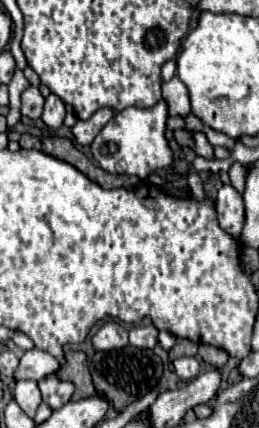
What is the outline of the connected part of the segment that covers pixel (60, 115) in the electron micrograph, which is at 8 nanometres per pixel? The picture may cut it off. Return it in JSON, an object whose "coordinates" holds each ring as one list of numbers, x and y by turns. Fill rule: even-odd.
{"coordinates":[[51,94,47,100,45,100,45,110,43,110,43,122,49,126,49,128,59,128,63,124,63,118,65,118,65,104,59,96]]}

